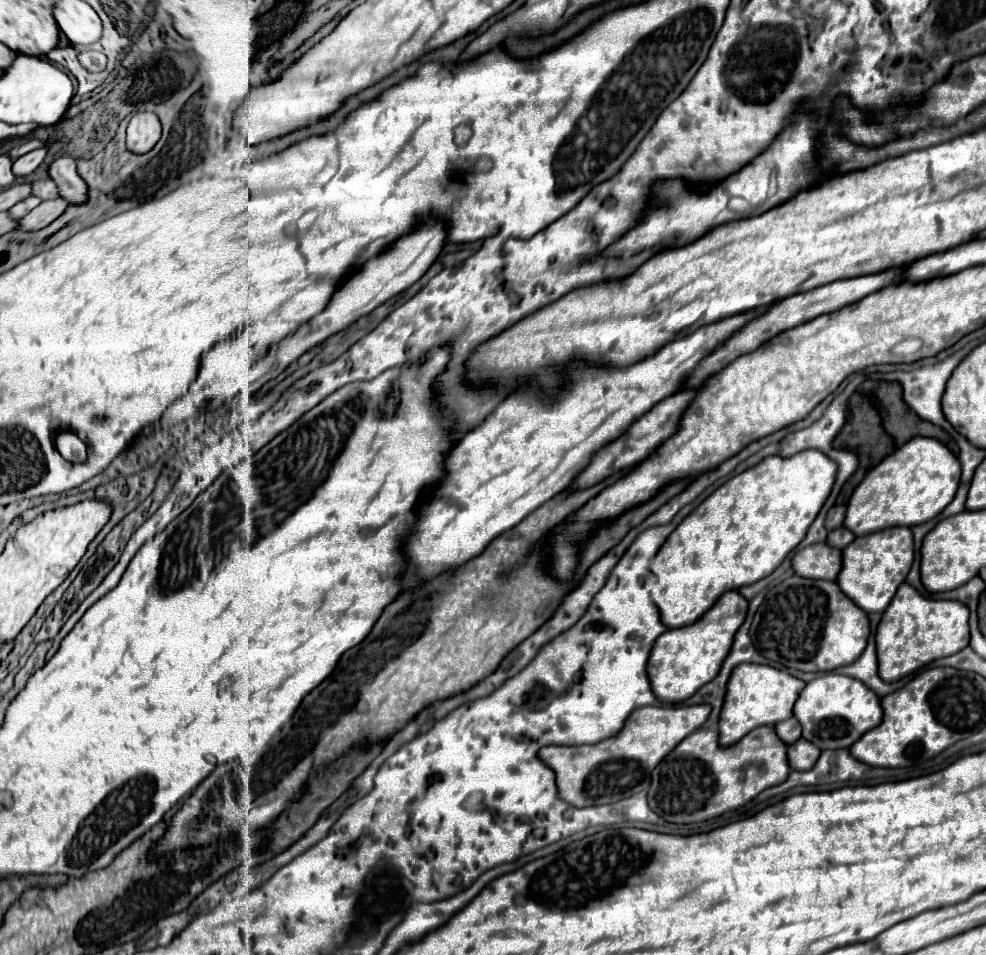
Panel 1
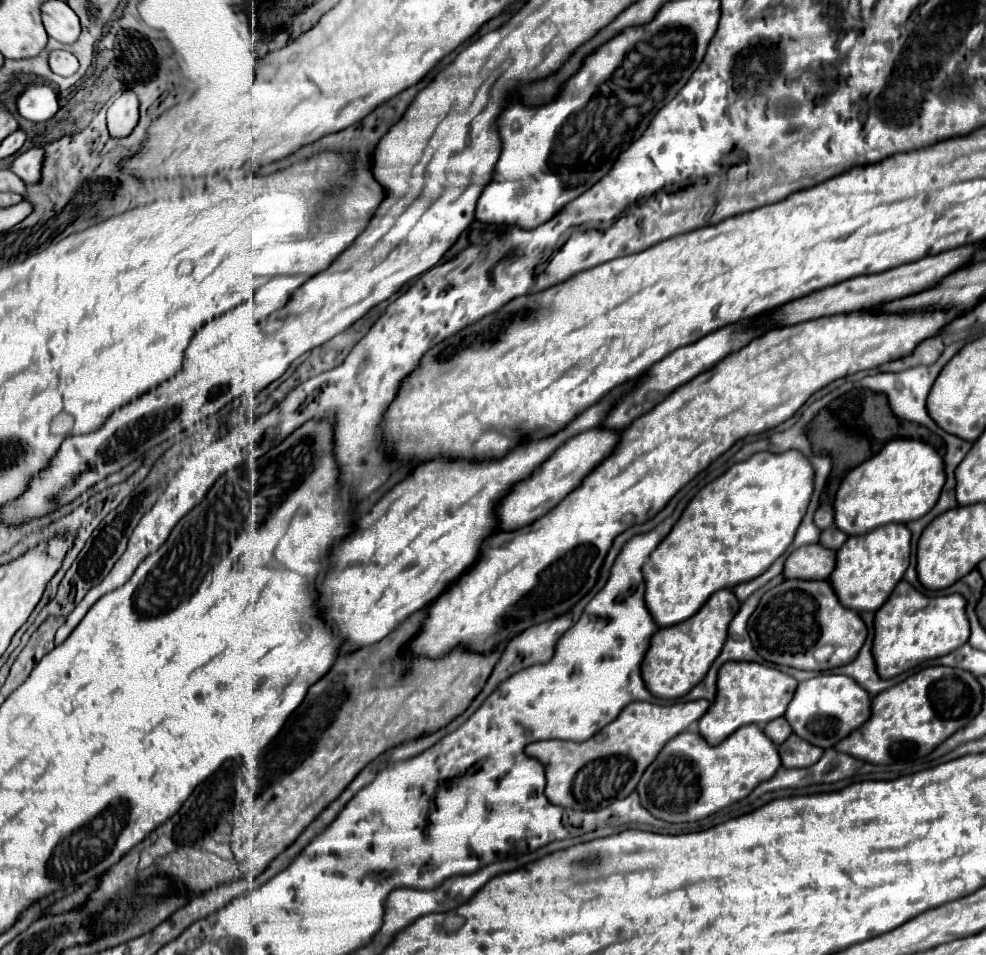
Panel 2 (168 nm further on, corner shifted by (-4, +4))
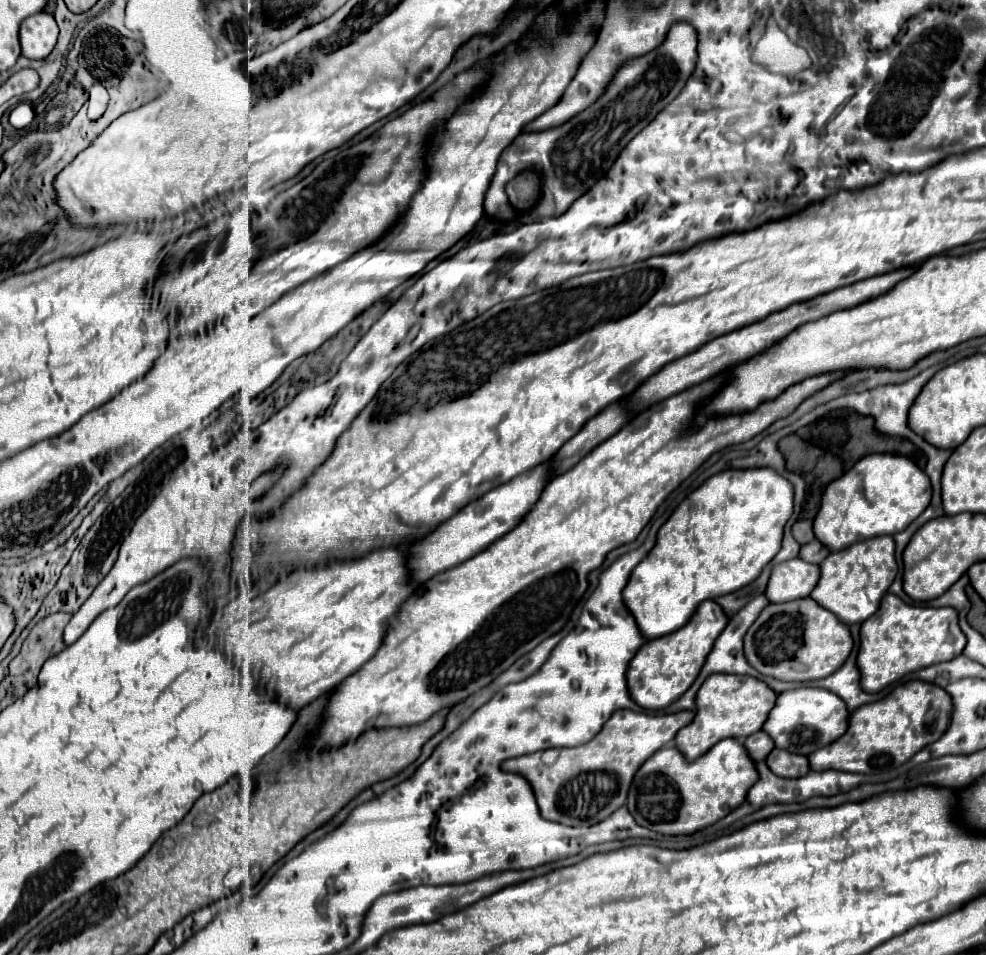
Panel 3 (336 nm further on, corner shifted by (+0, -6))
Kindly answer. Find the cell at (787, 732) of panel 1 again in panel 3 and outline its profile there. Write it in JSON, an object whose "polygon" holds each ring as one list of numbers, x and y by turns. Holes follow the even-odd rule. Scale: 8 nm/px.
{"polygon":[[764,730,748,736,748,738,744,740,744,746,746,746,746,750,748,750,748,754,752,756,754,762,764,760,764,758,774,750,774,742,772,742,772,738,770,738]]}

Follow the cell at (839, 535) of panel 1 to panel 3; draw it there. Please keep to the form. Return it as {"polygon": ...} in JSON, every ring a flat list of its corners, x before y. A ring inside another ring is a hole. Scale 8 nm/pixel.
{"polygon":[[818,540,804,544,802,550,800,550,800,558,804,562,810,562,810,564,820,564,828,554,830,554,830,550,822,542,818,542]]}

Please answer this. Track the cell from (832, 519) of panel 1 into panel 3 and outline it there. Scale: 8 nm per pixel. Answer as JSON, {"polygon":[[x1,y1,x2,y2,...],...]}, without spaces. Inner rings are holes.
{"polygon":[[798,520,792,526,792,534,800,544,808,544,814,540,814,532,812,532,812,520]]}

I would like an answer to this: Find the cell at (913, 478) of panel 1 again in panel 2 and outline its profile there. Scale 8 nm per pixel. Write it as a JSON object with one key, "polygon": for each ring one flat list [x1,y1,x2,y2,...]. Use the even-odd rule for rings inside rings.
{"polygon":[[908,438,892,440,892,442,884,444,884,448,876,456,864,460,860,466,852,468,844,476,844,480,840,482,840,488,836,492,836,498,834,498,834,524,844,534,858,536,858,534,866,534,878,526,890,524,890,522,906,524,906,522,918,520,934,508,944,482,946,482,944,462,930,444,924,444,920,440,908,440]]}

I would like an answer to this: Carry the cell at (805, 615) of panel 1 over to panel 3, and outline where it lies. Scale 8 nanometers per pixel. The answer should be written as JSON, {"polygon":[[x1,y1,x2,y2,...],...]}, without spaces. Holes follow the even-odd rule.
{"polygon":[[798,598,790,602,780,604,768,604,756,622,748,628,744,636,746,646,746,660,764,676,772,676,786,682,810,682,826,678,828,674,834,674,850,656,854,648,852,634,846,624,842,624,830,610,824,610,818,602,812,602,812,598]]}

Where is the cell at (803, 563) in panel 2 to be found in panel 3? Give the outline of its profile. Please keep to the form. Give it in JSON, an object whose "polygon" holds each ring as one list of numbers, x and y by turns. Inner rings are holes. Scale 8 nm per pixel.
{"polygon":[[794,558,778,564,772,570,766,596,770,602,804,598,810,596,818,580,820,580,820,566,802,562,802,558]]}

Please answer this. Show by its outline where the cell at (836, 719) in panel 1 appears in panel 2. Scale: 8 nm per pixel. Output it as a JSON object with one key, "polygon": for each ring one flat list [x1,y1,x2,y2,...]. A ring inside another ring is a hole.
{"polygon":[[820,674,798,684,784,718,792,732,820,748,832,748,852,730,860,728,870,718,870,696,856,684,856,680,842,674]]}

